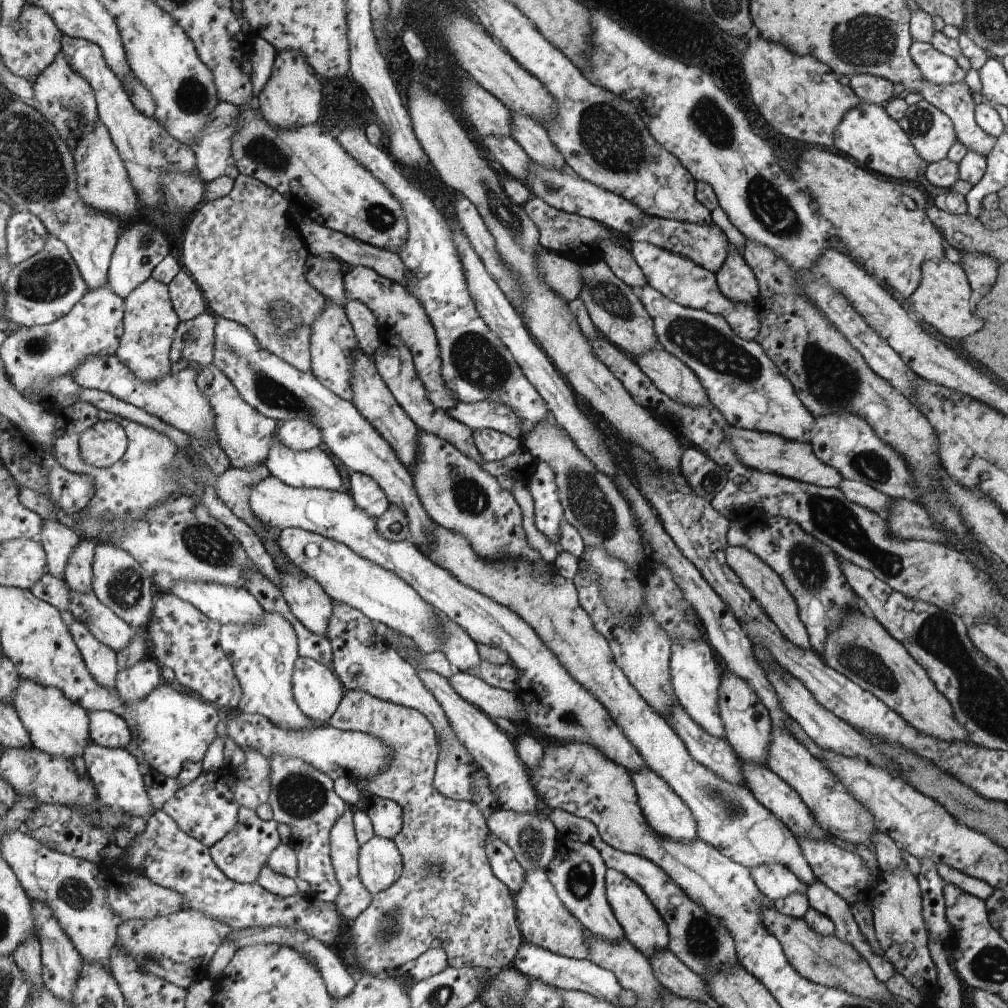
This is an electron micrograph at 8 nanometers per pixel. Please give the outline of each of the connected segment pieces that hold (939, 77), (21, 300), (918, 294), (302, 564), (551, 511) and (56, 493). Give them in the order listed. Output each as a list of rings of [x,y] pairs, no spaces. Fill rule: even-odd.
[[[913,41],[909,52],[926,82],[936,85],[965,83],[968,72],[962,70],[954,58],[938,52],[932,44]]]
[[[46,234],[46,241],[40,253],[15,266],[7,281],[2,316],[15,328],[45,326],[59,321],[75,309],[87,293],[87,283],[63,240]]]
[[[929,259],[921,265],[919,288],[909,297],[911,310],[918,317],[936,328],[942,336],[961,340],[978,333],[983,328],[983,321],[974,314],[974,295],[971,292],[966,274],[958,263],[947,259]]]
[[[297,527],[283,529],[276,542],[280,552],[299,571],[314,578],[332,601],[348,604],[351,608],[360,610],[372,622],[376,620],[412,638],[424,653],[444,650],[444,634],[438,632],[442,628],[441,613],[394,572],[360,558],[344,544]]]
[[[540,462],[527,488],[534,498],[536,528],[557,545],[559,527],[565,517],[553,469],[548,464]]]
[[[58,464],[47,475],[51,499],[67,514],[82,512],[95,497],[95,480],[86,473],[73,473]]]

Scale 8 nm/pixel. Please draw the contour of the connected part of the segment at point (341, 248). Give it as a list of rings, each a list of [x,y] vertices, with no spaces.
[[[302,216],[302,220],[297,218],[297,221],[300,222],[300,230],[302,230],[304,238],[307,240],[307,246],[310,248],[312,255],[332,254],[337,261],[350,264],[353,267],[358,267],[359,265],[367,267],[374,270],[378,275],[382,275],[383,278],[390,279],[394,283],[400,283],[404,286],[413,280],[412,272],[408,271],[407,267],[403,265],[403,260],[398,253],[372,247],[367,243],[361,242],[360,239],[354,239],[342,234],[342,232],[331,230],[323,226],[322,223],[314,222],[308,217]]]

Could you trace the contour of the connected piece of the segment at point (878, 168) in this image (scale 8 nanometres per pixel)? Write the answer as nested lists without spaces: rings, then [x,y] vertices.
[[[862,102],[860,106],[848,110],[842,122],[836,126],[834,147],[850,158],[854,158],[863,168],[893,180],[912,182],[924,175],[926,164],[912,146],[906,132],[900,128],[898,121],[892,120],[886,113],[884,105]]]

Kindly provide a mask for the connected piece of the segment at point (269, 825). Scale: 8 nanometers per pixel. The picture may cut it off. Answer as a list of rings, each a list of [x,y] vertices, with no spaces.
[[[240,806],[236,829],[209,848],[213,862],[228,879],[238,883],[256,883],[267,858],[281,844],[278,825],[273,819],[269,822],[261,820],[254,809]]]

